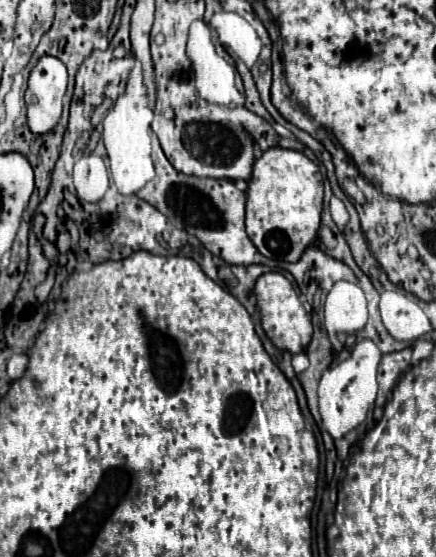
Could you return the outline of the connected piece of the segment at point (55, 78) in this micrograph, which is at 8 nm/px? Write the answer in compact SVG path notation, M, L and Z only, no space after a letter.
M44 55L32 67L26 89L26 111L32 133L48 133L62 115L62 97L66 93L66 65L52 55Z

